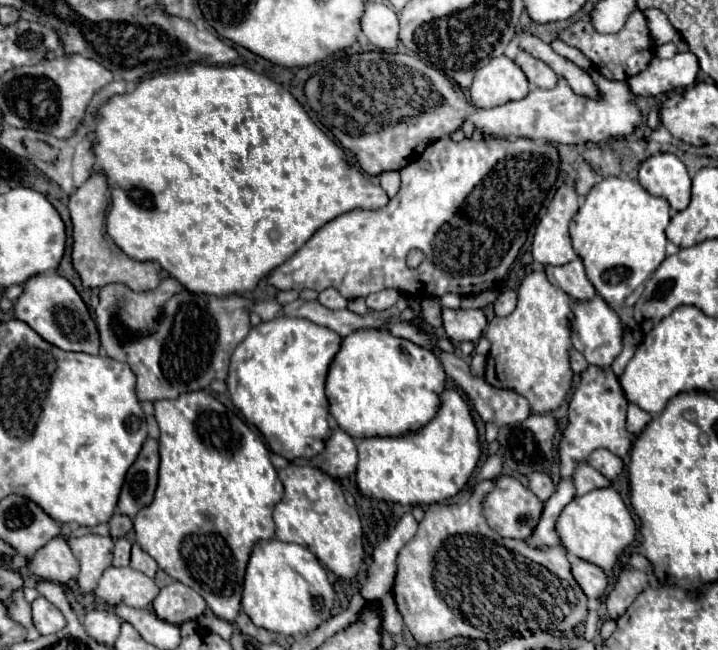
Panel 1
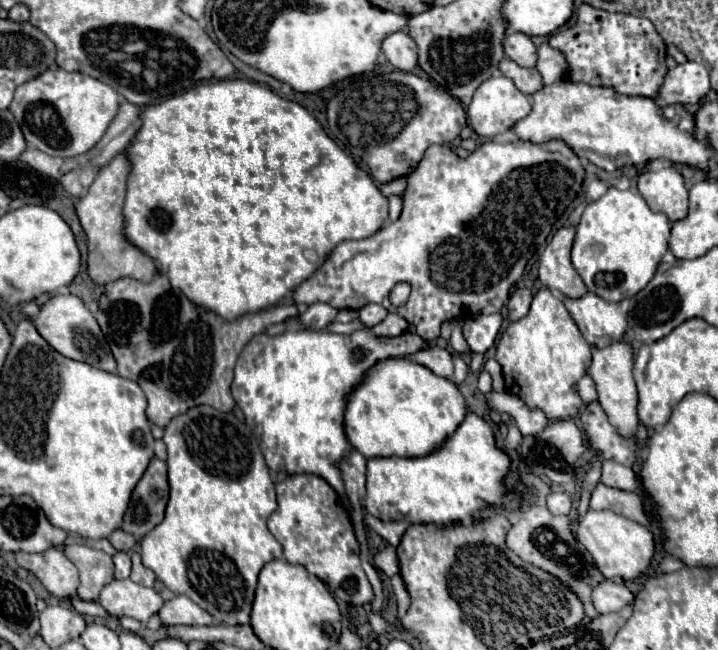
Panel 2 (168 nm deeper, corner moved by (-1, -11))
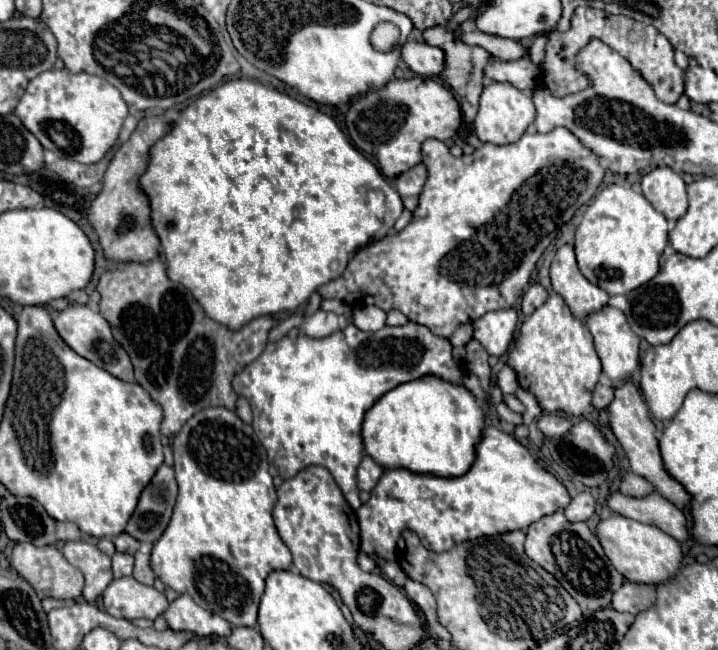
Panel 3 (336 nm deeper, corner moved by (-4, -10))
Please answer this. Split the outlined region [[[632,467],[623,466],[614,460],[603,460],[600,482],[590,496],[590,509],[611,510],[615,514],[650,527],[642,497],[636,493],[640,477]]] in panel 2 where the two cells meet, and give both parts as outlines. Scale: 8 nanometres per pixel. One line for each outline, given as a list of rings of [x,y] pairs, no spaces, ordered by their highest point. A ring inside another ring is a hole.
[[[603,460],[600,481],[611,488],[636,492],[641,480],[633,471],[632,467],[623,466],[614,460]]]
[[[596,484],[590,496],[590,509],[592,510],[611,510],[615,514],[625,516],[629,520],[634,520],[642,526],[650,527],[651,518],[647,518],[642,497],[636,492],[626,492],[617,488]]]

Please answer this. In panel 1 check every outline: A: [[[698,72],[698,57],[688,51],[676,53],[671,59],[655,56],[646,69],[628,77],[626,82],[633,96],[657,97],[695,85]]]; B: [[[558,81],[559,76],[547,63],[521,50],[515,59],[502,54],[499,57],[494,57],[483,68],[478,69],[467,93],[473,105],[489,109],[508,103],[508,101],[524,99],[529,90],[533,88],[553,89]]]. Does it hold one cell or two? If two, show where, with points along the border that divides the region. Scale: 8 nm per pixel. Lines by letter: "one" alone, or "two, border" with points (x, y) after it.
A: one
B: two, border (514, 59), (524, 74), (532, 88)

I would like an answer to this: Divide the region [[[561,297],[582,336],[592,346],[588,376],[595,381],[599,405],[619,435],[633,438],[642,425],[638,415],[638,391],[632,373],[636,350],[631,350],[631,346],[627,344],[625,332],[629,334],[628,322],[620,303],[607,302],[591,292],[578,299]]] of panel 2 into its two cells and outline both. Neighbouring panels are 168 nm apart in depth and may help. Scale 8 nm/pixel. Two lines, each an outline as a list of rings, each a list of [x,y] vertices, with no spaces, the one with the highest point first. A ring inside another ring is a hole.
[[[591,292],[578,299],[561,297],[571,318],[592,348],[608,348],[613,342],[626,340],[628,322],[620,303],[607,302]]]
[[[624,340],[613,342],[608,348],[592,348],[588,376],[595,381],[599,405],[606,412],[609,423],[619,435],[633,438],[642,422],[638,415],[639,397],[632,373],[636,350],[635,348],[631,350],[631,346],[627,343],[628,341]]]

